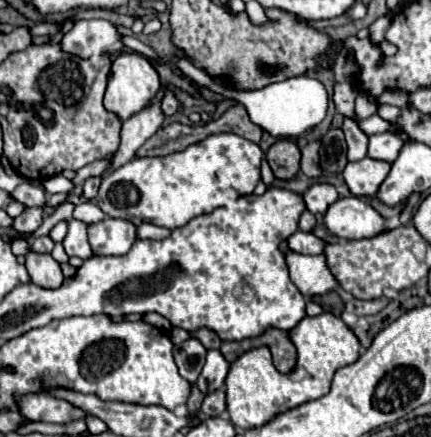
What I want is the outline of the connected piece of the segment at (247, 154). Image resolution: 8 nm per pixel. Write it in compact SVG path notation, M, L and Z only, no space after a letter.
M235 133L211 135L205 141L191 145L191 147L187 147L187 151L181 151L175 155L133 159L133 161L125 163L123 167L119 167L117 171L113 171L109 177L105 177L101 181L97 203L99 203L101 211L113 219L133 221L135 225L147 221L153 225L163 225L167 229L183 227L193 217L213 213L219 207L227 207L227 205L235 203L243 195L251 195L257 181L261 179L261 171L259 171L261 159L263 159L261 147L245 137L239 137Z

